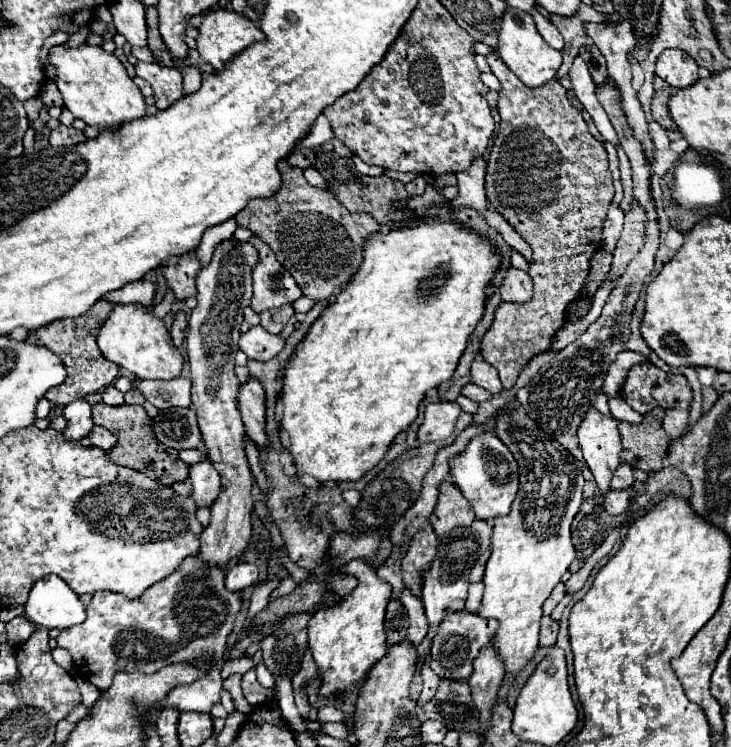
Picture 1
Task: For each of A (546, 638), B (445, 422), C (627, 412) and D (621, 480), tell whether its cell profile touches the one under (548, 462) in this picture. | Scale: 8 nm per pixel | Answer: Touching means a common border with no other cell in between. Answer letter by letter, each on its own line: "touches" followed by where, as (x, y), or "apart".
A: touches (539, 630)
B: apart
C: apart
D: apart

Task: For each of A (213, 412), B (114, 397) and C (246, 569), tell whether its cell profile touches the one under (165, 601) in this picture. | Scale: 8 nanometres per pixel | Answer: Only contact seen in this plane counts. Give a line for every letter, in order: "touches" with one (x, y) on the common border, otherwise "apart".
A: touches (209, 563)
B: apart
C: touches (226, 584)

